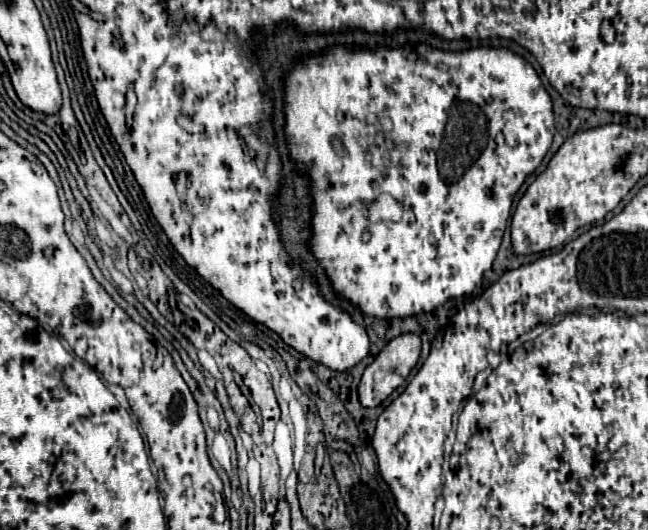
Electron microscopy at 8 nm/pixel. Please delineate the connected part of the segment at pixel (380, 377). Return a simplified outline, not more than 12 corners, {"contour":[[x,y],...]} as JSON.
{"contour":[[417,334],[393,338],[365,368],[359,402],[379,406],[421,354]]}

